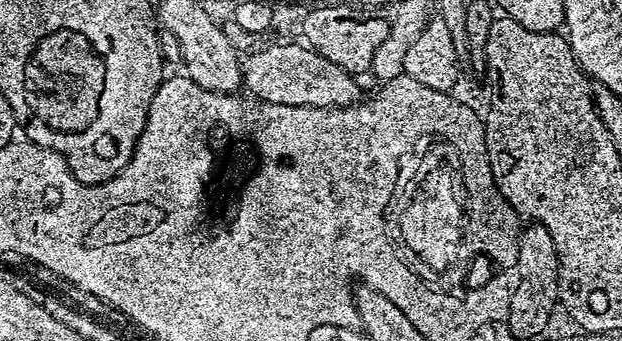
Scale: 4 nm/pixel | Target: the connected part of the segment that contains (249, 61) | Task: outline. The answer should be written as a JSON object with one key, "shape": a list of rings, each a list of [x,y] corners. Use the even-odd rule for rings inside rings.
{"shape":[[[301,41],[298,42],[286,42],[283,46],[262,44],[258,50],[245,55],[242,62],[245,89],[250,89],[247,91],[259,102],[268,104],[345,106],[353,103],[359,97],[359,79],[344,68],[332,64],[332,60],[324,60],[324,56]]]}

